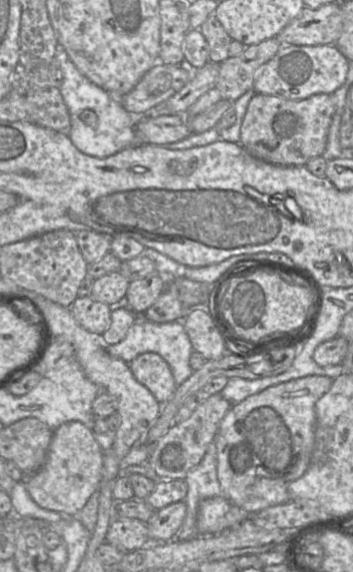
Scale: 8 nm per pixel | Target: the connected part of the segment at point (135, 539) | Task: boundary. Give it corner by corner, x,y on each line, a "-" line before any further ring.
115,518
106,535
106,542
125,552
132,552
149,544
147,524
133,518

